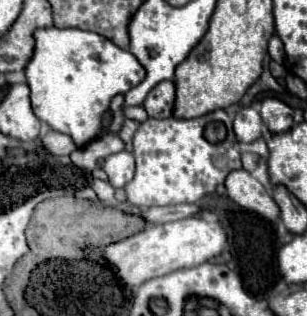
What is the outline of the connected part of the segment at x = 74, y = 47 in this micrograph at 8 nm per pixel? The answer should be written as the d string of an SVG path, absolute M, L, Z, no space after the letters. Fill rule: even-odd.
M48 27L38 29L34 37L34 59L26 67L32 109L52 131L70 135L76 147L84 147L102 135L102 119L110 111L112 97L126 95L134 85L142 83L146 69L130 51L120 49L100 33Z

